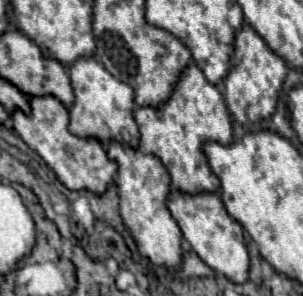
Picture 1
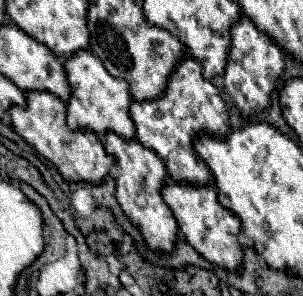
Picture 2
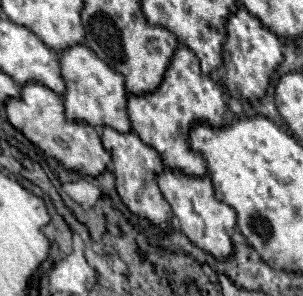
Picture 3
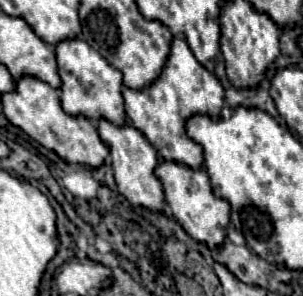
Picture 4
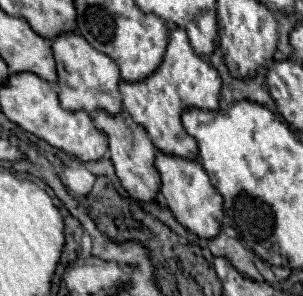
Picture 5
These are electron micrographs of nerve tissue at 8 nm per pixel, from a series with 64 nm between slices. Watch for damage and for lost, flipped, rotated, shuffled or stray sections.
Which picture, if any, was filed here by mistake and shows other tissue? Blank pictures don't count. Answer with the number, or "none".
none

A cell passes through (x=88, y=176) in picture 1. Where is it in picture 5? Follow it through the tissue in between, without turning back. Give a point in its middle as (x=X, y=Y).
(x=28, y=101)

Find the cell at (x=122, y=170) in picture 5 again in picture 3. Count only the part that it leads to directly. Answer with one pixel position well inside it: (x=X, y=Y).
(x=136, y=166)

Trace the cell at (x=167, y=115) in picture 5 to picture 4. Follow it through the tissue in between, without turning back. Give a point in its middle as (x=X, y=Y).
(x=160, y=112)

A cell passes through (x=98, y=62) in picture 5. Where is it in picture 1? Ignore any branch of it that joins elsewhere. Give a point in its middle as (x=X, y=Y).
(x=104, y=107)

